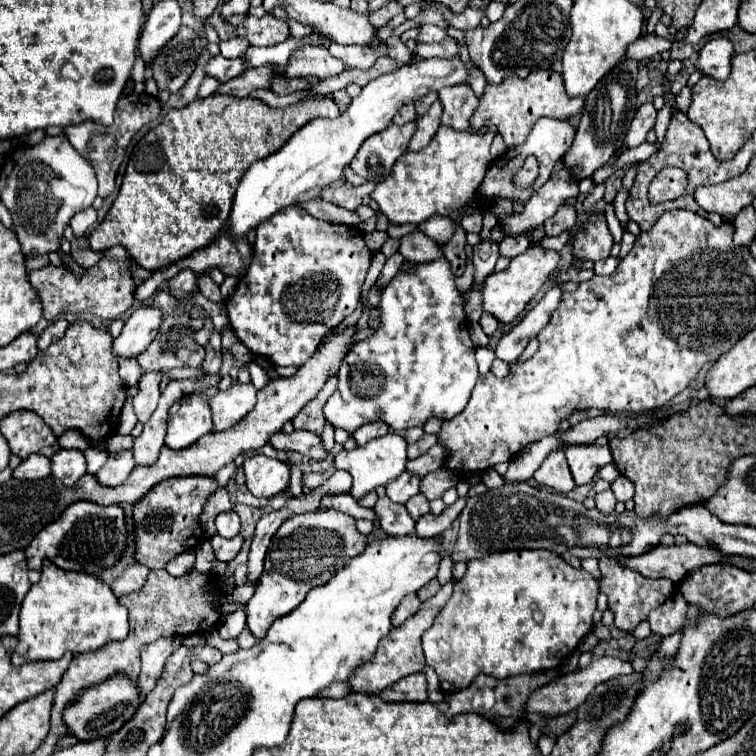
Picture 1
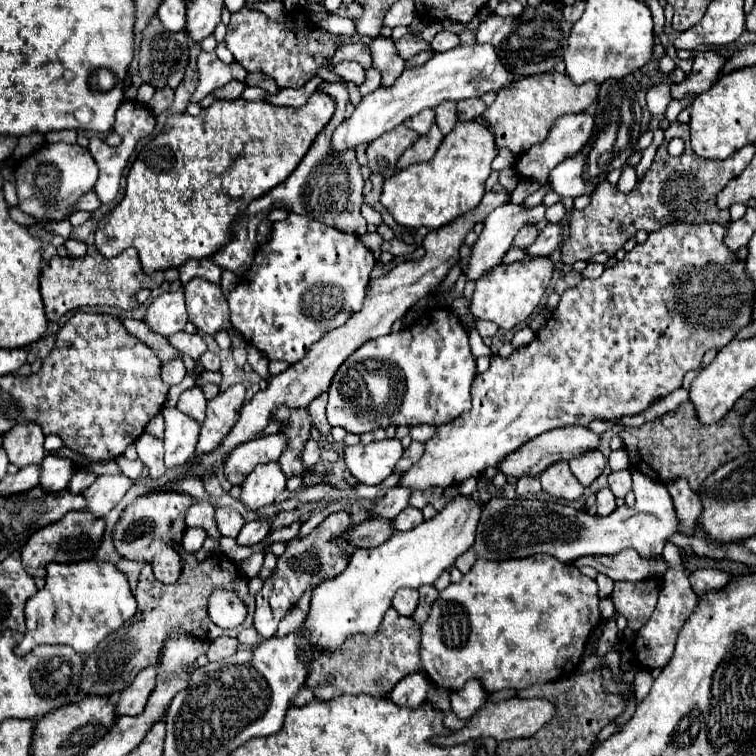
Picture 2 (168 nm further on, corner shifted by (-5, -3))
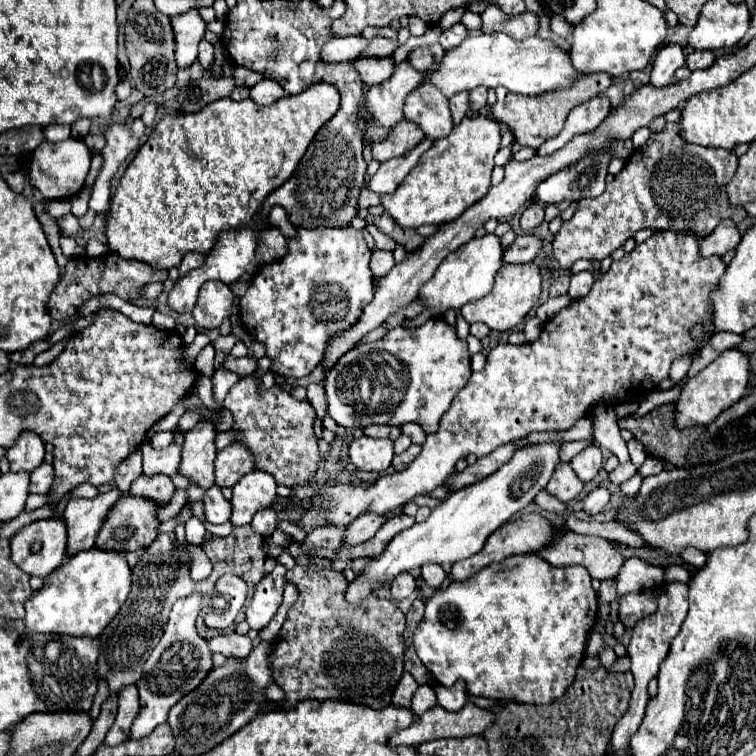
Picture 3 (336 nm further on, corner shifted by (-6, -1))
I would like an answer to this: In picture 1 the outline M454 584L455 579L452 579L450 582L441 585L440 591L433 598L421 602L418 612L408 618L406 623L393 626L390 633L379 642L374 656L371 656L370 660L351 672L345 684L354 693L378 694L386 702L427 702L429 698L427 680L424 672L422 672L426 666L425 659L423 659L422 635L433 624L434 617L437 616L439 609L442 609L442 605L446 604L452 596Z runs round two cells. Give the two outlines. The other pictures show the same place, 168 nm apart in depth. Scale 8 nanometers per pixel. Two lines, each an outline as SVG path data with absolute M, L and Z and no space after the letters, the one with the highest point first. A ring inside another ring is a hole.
M455 579L450 580L444 585L441 585L440 591L433 598L421 602L418 612L406 620L406 623L399 626L393 626L390 633L384 636L379 642L377 652L371 656L370 660L361 664L354 672L350 673L350 677L345 681L345 684L350 687L354 693L363 694L380 694L384 688L398 682L405 676L422 672L426 666L423 659L422 635L424 631L430 628L434 622L434 617L437 616L442 605L446 604L447 600L452 596L454 590Z
M424 672L410 674L384 688L380 692L380 698L386 702L427 702L427 680Z

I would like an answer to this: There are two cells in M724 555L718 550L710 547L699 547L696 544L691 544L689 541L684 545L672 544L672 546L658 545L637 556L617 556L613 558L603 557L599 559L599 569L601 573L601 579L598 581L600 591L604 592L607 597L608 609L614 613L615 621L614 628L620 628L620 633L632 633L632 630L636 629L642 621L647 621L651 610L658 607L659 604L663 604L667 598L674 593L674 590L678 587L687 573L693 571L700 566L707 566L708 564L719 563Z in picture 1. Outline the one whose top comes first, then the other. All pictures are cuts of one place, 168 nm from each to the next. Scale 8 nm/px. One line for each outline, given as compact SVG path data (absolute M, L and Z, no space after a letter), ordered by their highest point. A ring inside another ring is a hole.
M689 541L684 545L658 545L637 556L617 556L620 566L633 569L646 578L663 578L679 585L687 573L700 566L719 563L724 555L710 547L699 547Z
M617 557L600 558L599 569L601 573L601 579L598 581L600 591L606 594L608 609L614 613L614 628L620 628L622 634L632 633L632 630L636 629L642 621L647 621L651 610L663 604L663 601L670 598L678 587L671 580L646 578L633 569L620 566Z

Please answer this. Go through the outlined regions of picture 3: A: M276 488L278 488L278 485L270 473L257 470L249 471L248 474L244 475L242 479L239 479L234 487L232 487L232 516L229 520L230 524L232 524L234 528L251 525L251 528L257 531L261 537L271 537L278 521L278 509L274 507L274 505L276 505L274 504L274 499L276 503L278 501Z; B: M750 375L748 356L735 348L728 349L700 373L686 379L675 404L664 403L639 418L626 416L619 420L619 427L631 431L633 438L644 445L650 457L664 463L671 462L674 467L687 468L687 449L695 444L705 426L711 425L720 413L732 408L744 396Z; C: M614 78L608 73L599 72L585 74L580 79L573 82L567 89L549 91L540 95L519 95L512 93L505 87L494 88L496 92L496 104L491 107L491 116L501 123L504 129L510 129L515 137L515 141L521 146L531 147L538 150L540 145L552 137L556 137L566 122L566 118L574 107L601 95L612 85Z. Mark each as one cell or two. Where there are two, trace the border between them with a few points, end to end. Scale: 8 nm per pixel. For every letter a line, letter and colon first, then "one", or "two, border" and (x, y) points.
A: two, border (273, 507), (267, 506), (262, 508), (251, 519), (249, 524)
B: two, border (674, 404), (673, 420), (678, 428), (695, 425), (700, 425), (703, 428)
C: one

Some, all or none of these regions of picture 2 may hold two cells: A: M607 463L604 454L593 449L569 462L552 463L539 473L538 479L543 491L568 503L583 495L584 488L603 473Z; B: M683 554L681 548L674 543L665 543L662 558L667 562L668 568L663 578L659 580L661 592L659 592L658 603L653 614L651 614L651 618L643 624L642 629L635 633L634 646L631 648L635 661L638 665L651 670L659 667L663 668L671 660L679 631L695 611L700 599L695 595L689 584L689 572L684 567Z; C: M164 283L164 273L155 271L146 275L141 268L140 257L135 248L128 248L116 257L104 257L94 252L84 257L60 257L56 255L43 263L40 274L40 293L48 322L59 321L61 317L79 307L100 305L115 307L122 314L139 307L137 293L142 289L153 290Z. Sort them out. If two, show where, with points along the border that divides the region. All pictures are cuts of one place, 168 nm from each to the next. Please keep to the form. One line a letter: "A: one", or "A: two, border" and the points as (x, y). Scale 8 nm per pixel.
A: two, border (569, 462), (568, 465), (572, 475), (584, 487)
B: one
C: one

